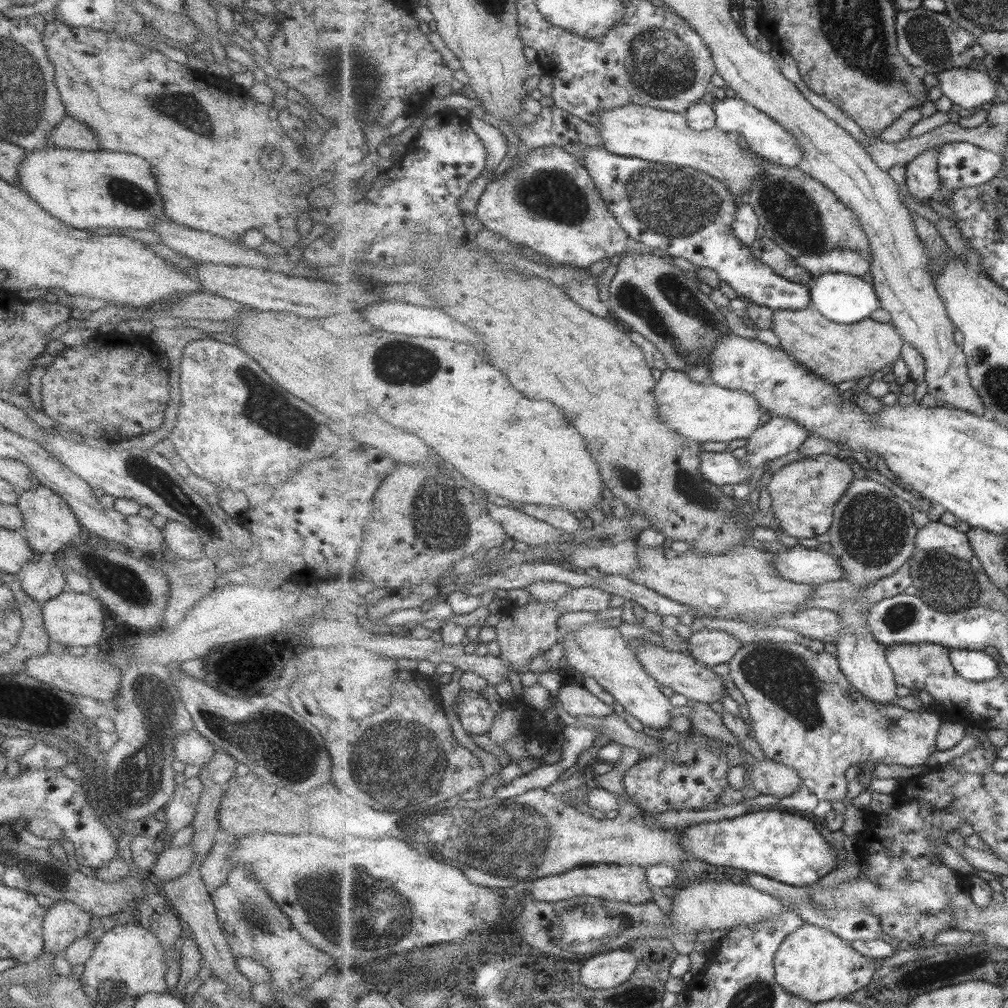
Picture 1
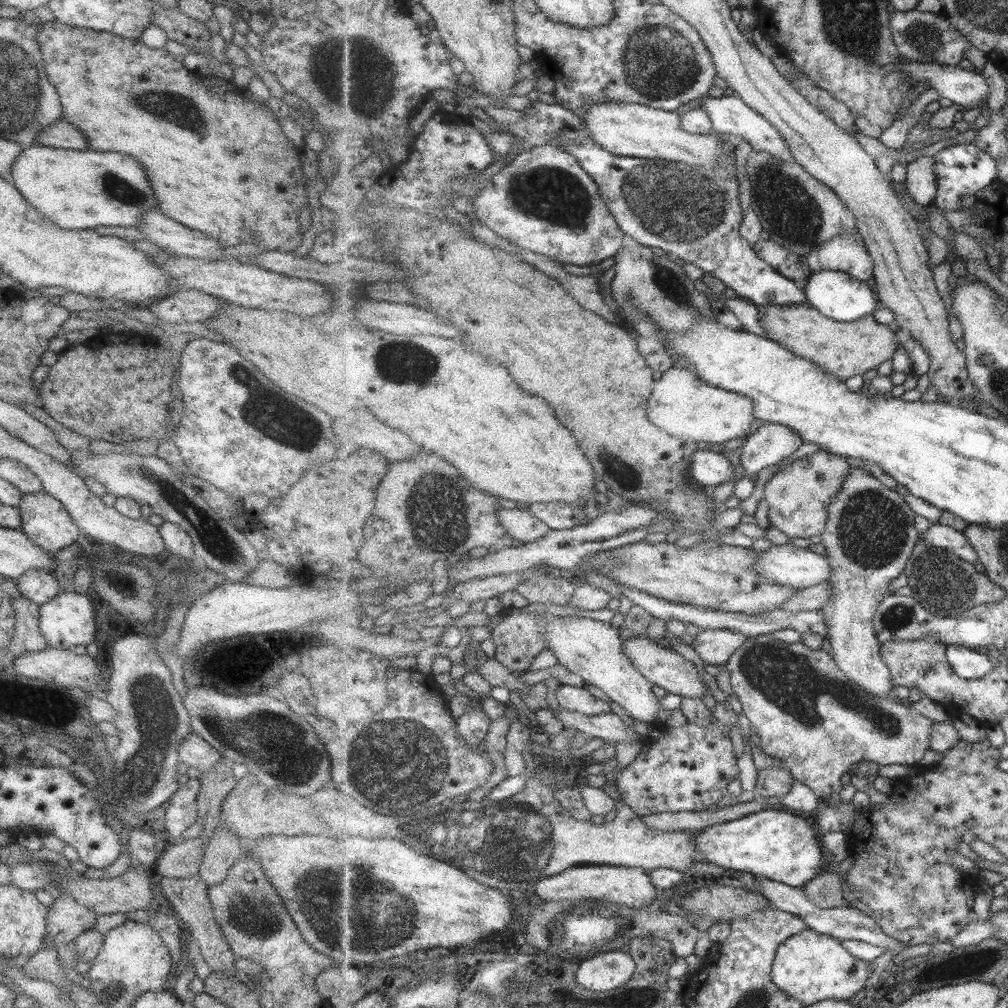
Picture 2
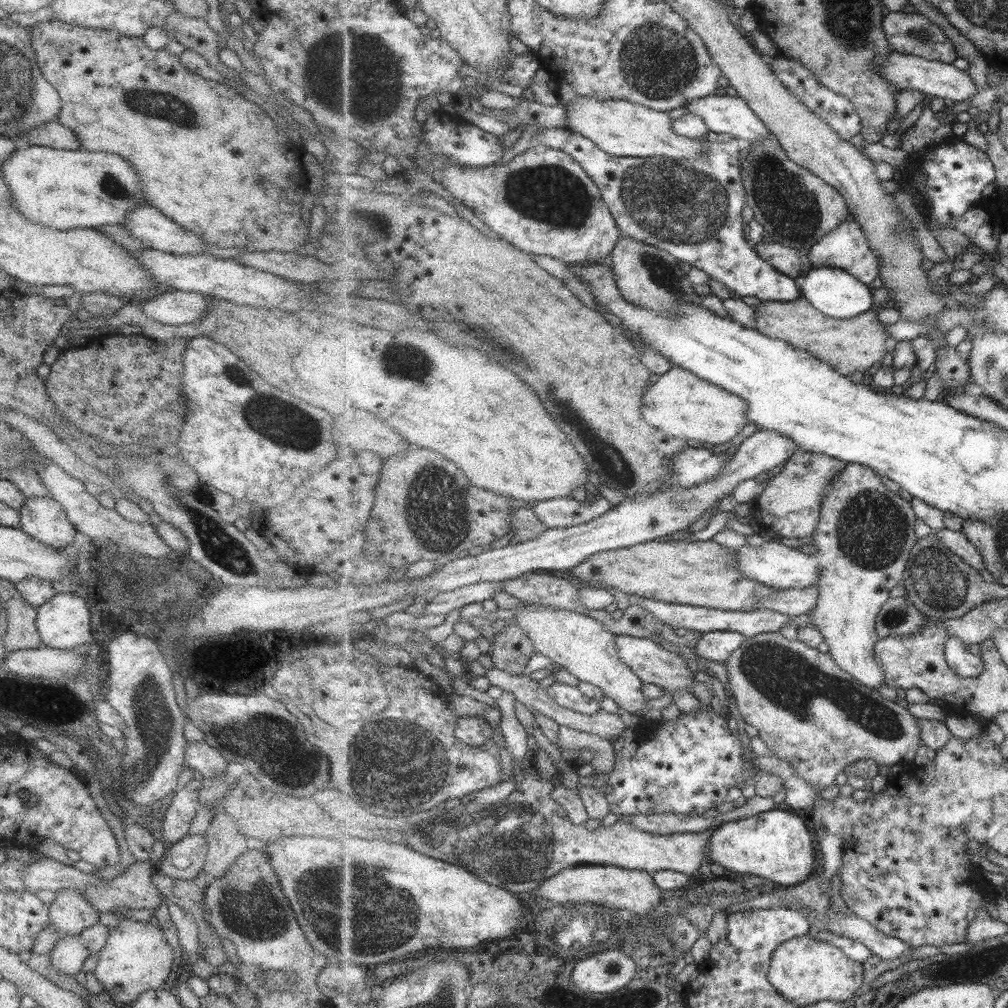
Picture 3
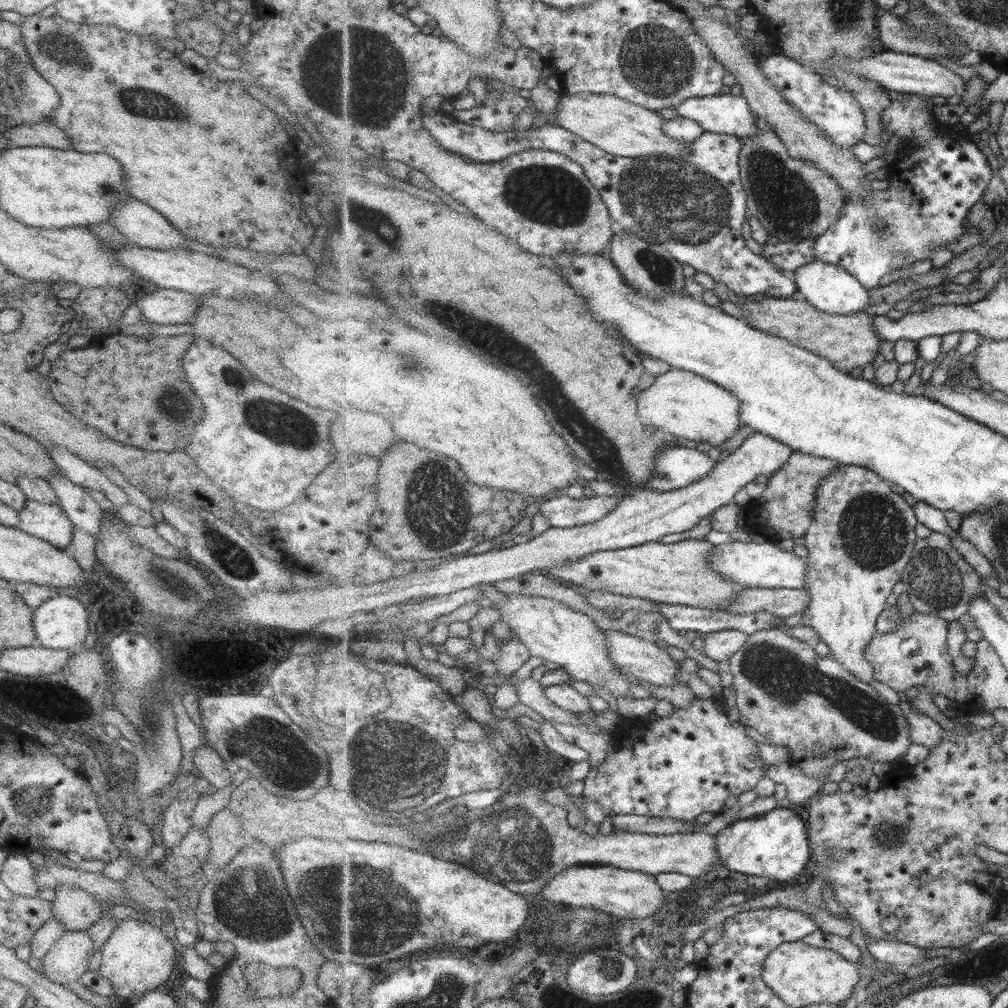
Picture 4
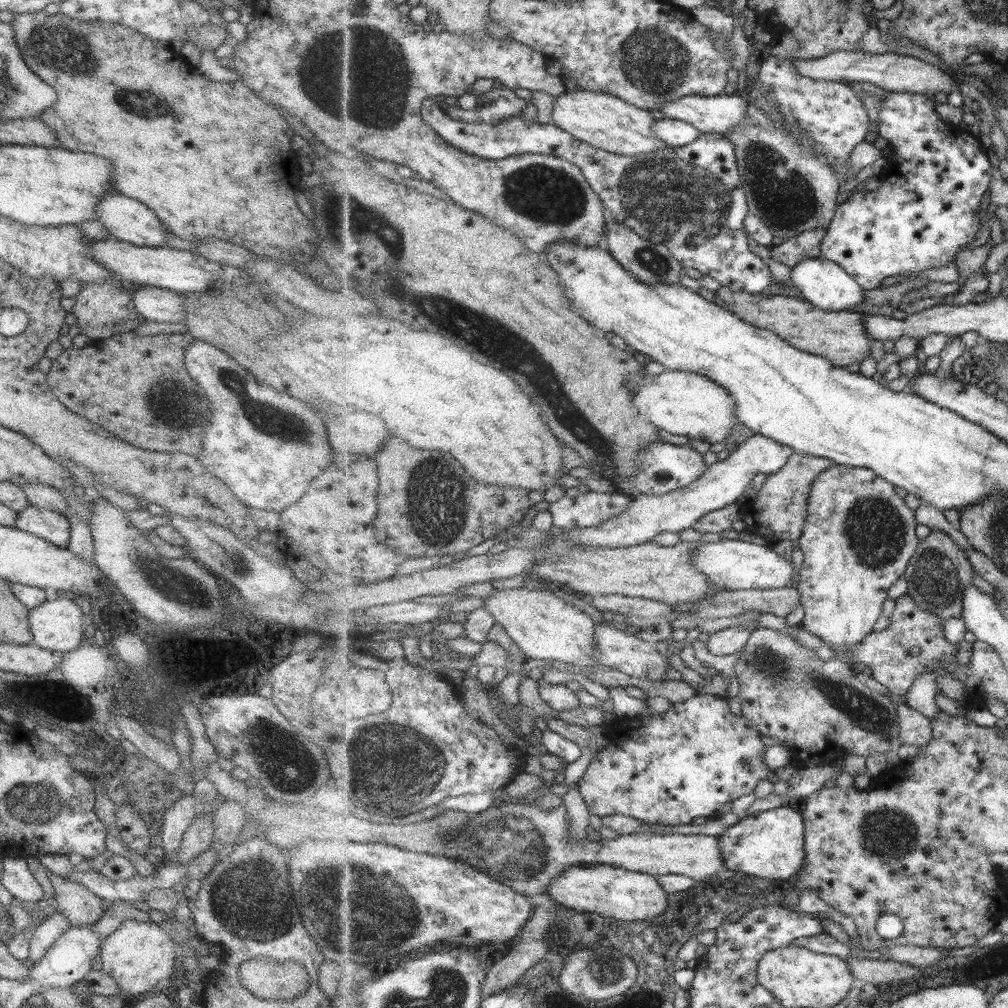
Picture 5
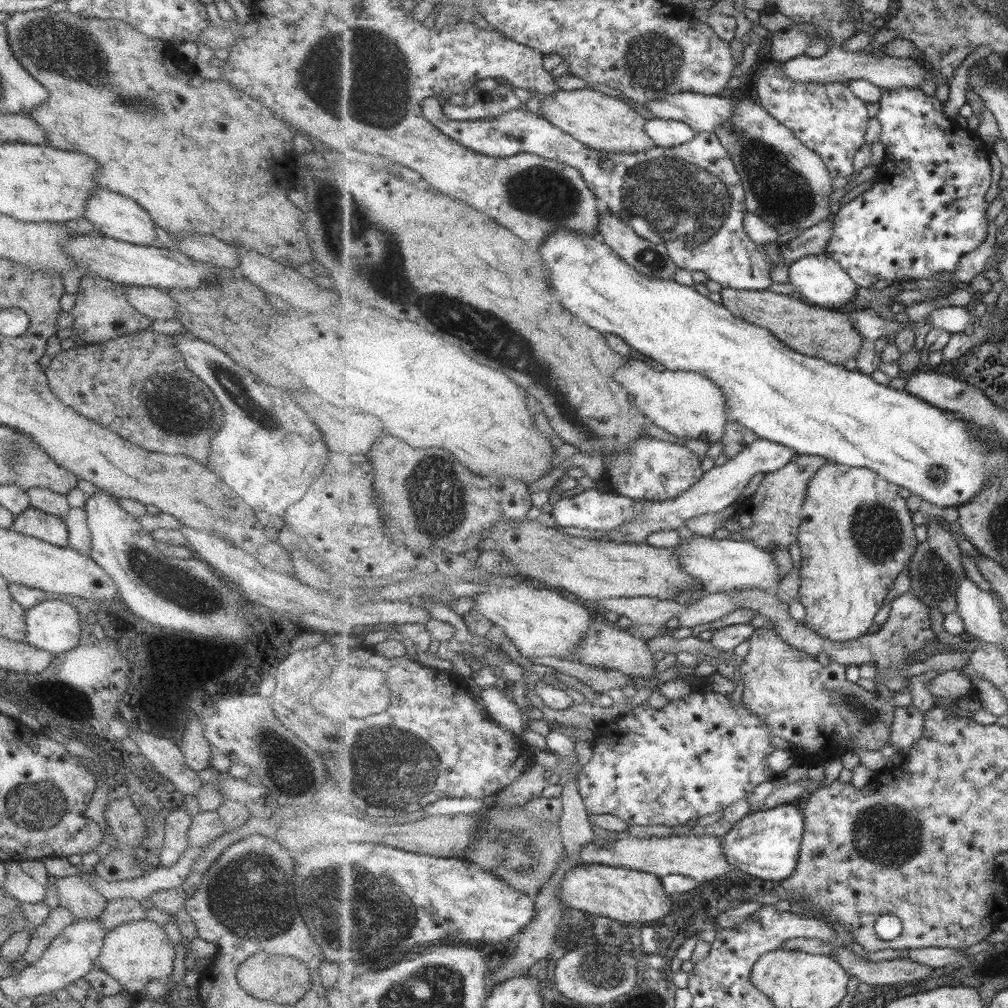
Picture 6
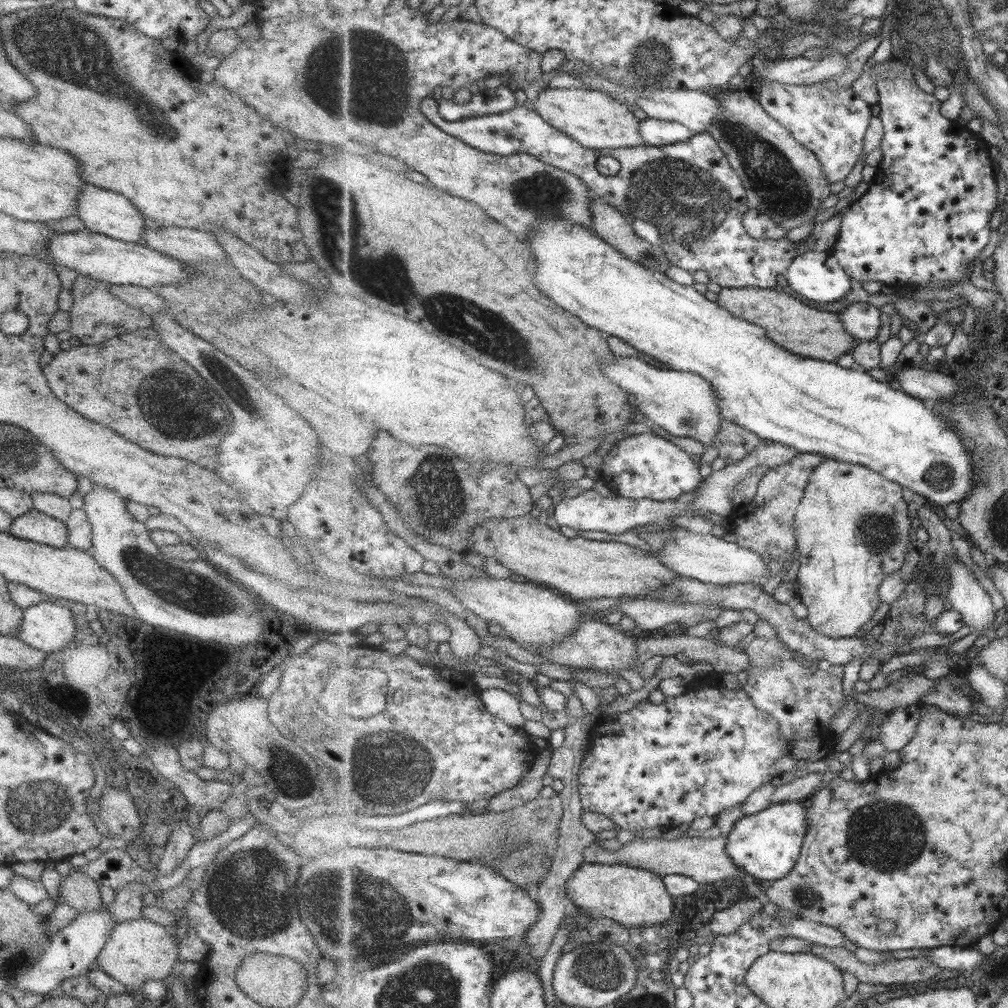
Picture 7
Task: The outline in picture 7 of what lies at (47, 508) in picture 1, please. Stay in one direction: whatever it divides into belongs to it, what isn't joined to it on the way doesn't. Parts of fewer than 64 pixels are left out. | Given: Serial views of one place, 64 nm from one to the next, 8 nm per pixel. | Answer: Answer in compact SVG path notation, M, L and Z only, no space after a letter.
M33 508L13 519L6 532L15 538L45 546L55 548L68 546L68 531L65 524Z

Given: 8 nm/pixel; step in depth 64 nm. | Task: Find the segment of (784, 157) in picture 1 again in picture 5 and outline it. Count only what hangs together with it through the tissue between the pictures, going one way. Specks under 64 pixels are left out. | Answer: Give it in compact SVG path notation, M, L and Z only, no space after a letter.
M745 93L709 97L692 94L666 102L659 109L665 117L688 122L702 133L725 134L744 121L749 104Z

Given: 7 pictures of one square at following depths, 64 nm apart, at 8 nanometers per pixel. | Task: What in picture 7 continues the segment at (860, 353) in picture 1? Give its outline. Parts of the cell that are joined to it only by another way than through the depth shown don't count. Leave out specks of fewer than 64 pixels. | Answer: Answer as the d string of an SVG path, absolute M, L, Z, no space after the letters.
M757 287L721 288L716 302L737 317L764 327L768 337L785 350L807 358L836 362L839 356L852 354L860 344L857 338L845 330L840 313L810 308L783 291Z

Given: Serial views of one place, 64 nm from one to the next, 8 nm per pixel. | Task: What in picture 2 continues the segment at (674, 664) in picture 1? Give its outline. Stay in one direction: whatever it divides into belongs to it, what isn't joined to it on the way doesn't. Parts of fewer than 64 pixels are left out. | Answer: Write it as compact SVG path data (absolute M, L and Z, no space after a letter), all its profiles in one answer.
M629 637L624 640L624 653L629 660L640 670L641 675L649 679L653 685L660 686L666 691L678 694L681 697L699 698L705 694L710 694L700 672L691 660L683 658L681 654L659 645L659 641L650 640L648 637Z

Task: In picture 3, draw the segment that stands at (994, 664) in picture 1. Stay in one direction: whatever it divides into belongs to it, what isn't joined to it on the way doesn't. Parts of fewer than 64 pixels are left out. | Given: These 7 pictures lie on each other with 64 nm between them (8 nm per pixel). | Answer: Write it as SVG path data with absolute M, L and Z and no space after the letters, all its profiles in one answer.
M951 637L946 646L949 667L963 679L979 676L987 668L981 654L971 654L961 638Z

